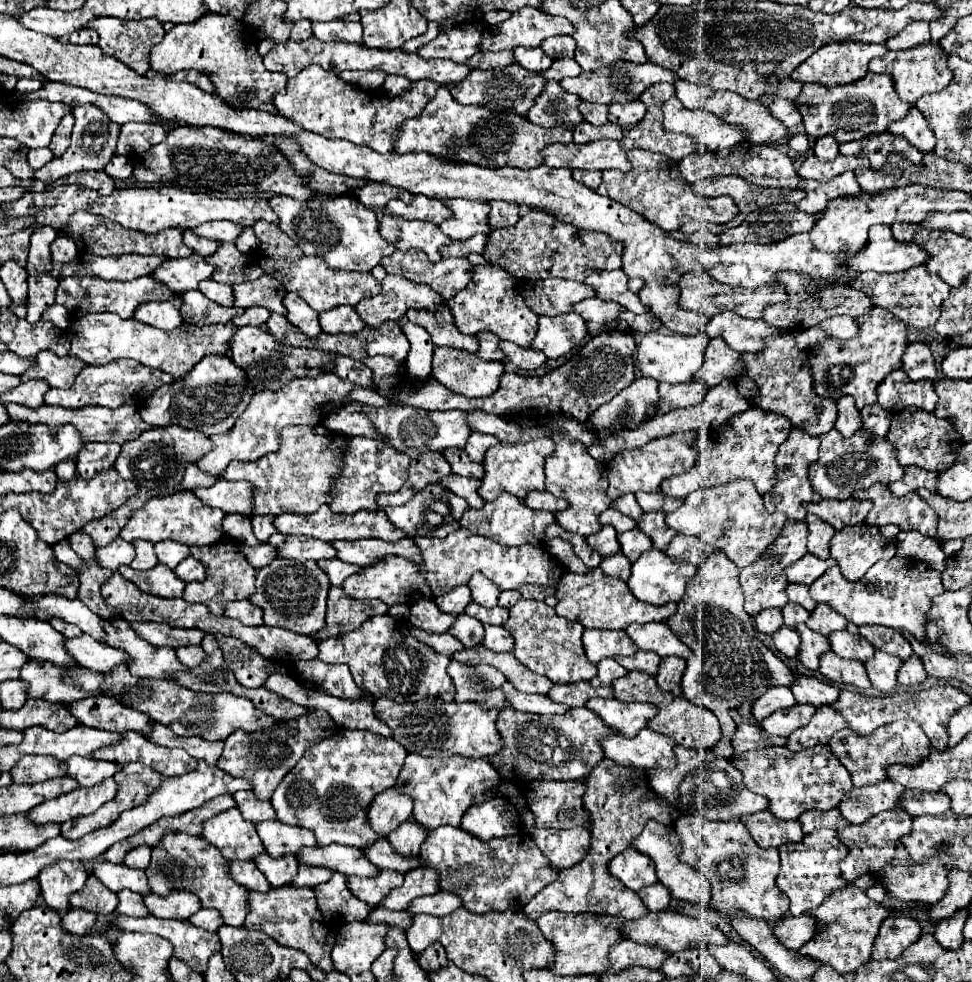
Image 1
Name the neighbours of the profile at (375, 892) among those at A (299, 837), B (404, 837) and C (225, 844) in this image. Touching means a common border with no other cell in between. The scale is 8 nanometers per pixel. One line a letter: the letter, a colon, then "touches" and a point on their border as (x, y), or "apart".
A: apart
B: apart
C: apart

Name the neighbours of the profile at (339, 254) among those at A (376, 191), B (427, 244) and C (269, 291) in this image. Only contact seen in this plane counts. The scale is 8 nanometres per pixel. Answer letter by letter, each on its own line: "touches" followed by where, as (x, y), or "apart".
A: touches (363, 203)
B: touches (381, 234)
C: apart

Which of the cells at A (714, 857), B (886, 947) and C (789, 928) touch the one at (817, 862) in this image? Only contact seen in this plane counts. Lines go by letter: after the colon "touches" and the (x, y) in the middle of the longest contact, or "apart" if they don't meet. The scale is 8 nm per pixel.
A: touches (777, 883)
B: apart
C: touches (797, 915)

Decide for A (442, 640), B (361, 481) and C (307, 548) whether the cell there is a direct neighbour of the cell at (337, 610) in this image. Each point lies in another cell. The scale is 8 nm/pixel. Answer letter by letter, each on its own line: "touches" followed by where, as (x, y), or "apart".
A: apart
B: apart
C: apart

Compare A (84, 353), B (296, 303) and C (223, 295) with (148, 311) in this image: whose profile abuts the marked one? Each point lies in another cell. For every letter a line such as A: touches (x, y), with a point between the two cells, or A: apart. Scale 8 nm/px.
A: touches (151, 325)
B: apart
C: apart

